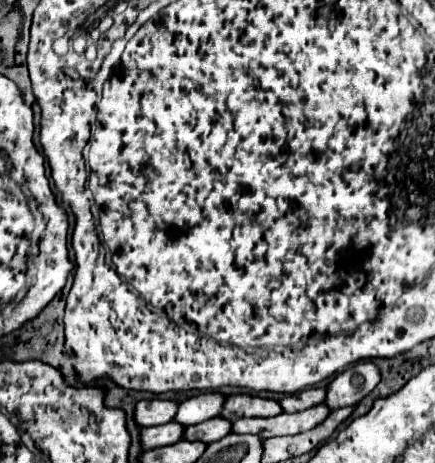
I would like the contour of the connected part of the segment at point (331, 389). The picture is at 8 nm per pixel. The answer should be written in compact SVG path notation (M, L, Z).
M358 363L344 373L336 375L326 387L326 407L342 409L352 407L364 399L380 381L378 367L374 363Z

